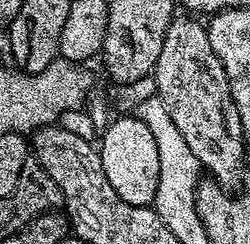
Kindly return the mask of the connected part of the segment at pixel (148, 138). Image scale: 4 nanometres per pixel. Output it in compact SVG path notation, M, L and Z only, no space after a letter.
M121 115L118 121L111 121L104 126L105 134L99 140L107 183L115 187L119 199L132 205L152 206L155 187L159 187L159 147L155 147L155 135L135 115Z

